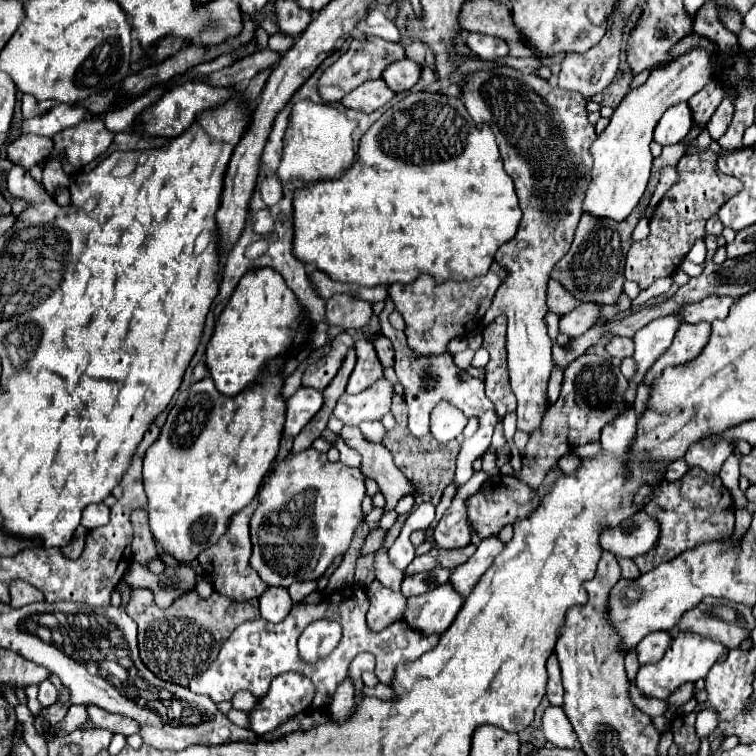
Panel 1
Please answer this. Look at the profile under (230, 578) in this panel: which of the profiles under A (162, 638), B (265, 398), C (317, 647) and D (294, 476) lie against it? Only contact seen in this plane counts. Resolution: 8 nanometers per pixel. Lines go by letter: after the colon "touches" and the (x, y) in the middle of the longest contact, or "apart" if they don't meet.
A: touches (233, 599)
B: touches (227, 527)
C: apart
D: touches (251, 546)

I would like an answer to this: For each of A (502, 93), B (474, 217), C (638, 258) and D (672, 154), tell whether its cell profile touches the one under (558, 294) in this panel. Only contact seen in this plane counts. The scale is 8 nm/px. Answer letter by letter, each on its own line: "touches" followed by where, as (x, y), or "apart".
A: touches (545, 295)
B: apart
C: apart
D: touches (568, 291)

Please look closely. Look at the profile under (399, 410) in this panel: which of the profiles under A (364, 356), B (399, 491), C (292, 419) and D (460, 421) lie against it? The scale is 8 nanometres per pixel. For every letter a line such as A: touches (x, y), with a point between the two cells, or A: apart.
A: apart
B: touches (399, 467)
C: apart
D: touches (441, 441)

